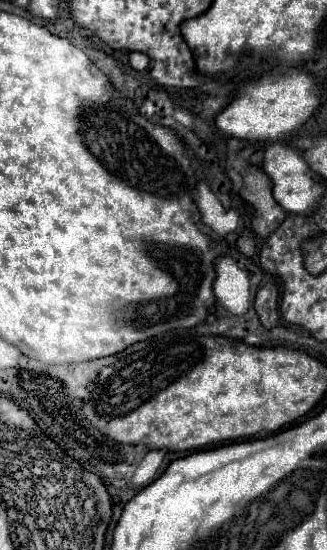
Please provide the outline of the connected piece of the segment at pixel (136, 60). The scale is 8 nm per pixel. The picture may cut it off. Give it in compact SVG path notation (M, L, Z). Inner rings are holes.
M130 52L130 54L128 54L128 60L130 60L130 66L132 66L134 70L138 70L138 72L146 70L146 66L148 66L148 58L146 58L142 52Z

